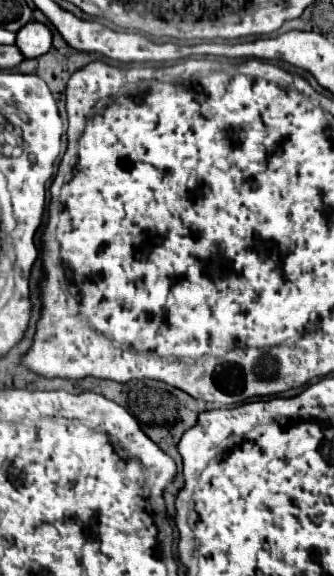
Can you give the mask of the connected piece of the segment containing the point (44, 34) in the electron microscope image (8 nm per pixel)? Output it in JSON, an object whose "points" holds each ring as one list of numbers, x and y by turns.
{"points":[[28,22,16,34,16,46,26,58,38,58,52,48,52,30,42,22]]}

